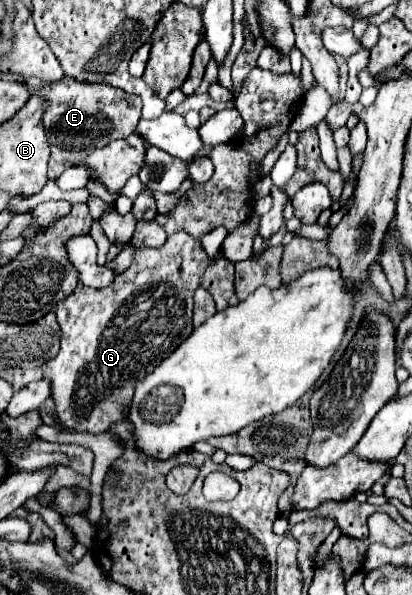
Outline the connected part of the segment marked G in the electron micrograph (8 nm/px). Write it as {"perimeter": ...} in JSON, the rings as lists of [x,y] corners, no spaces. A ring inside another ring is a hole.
{"perimeter":[[[182,230],[168,236],[162,248],[140,248],[134,256],[132,266],[124,274],[120,274],[110,286],[78,286],[72,296],[56,304],[56,316],[62,328],[60,352],[56,358],[44,364],[42,370],[44,376],[52,380],[56,416],[68,430],[98,434],[108,430],[112,424],[128,418],[128,408],[136,384],[192,334],[194,292],[200,286],[200,278],[206,266],[208,256],[202,248],[201,238],[192,238]]]}

